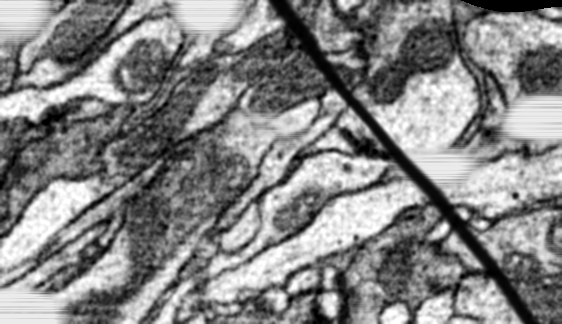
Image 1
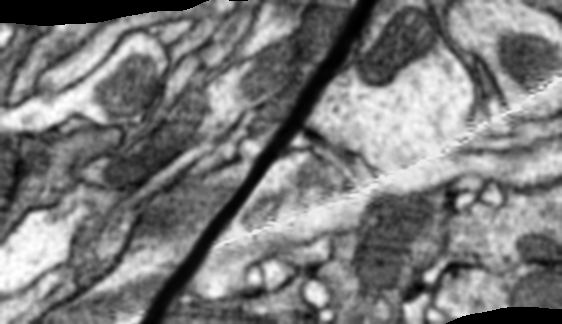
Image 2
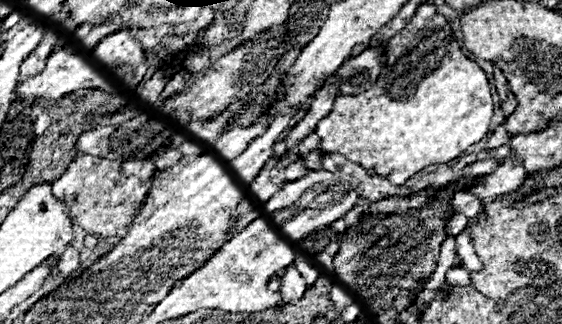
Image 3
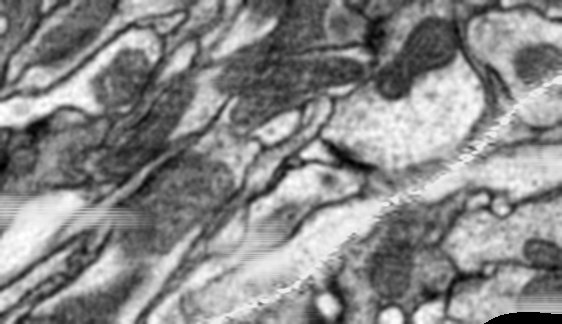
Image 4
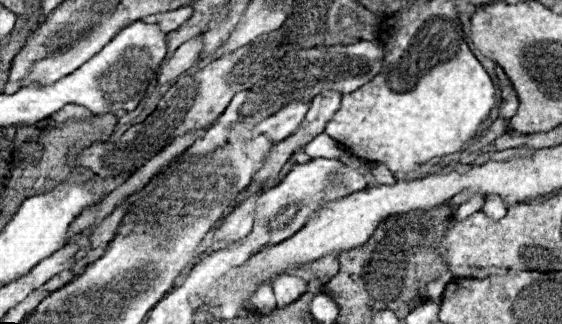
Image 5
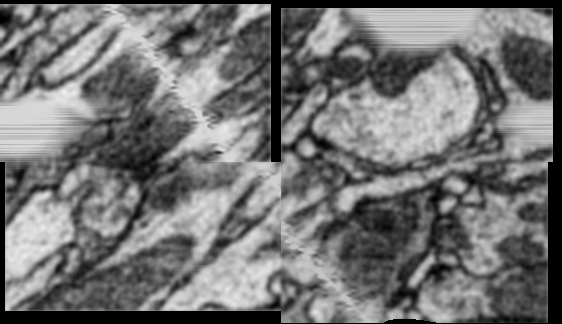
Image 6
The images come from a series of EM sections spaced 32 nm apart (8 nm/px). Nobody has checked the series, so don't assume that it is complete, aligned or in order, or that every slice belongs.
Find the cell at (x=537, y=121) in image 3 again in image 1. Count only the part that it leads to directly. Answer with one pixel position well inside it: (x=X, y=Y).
(x=545, y=66)

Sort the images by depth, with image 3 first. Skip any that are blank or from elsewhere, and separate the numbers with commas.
3, 6, 2, 5, 4, 1

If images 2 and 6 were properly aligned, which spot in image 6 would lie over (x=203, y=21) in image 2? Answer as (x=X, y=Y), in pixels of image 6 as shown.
(x=185, y=8)

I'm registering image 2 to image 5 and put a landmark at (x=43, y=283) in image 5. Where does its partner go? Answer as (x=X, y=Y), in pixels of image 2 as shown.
(x=47, y=295)

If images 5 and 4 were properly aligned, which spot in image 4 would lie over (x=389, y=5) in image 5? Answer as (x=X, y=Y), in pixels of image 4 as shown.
(x=383, y=9)

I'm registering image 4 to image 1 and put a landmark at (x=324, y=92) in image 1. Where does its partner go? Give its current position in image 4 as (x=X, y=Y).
(x=306, y=104)

